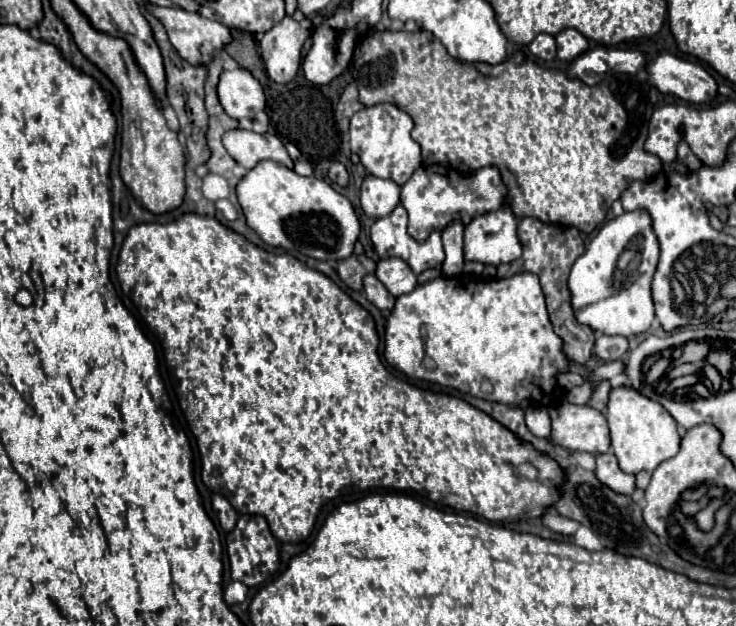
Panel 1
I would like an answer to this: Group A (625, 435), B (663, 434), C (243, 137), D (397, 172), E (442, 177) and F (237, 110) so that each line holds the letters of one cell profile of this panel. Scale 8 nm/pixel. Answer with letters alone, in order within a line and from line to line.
A B
C
D
E
F

